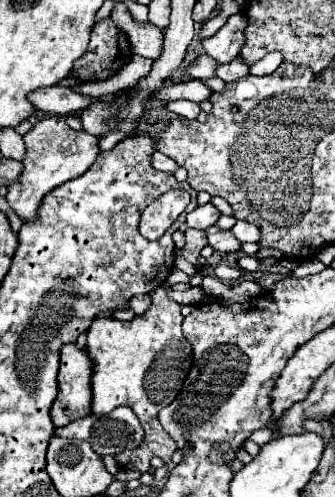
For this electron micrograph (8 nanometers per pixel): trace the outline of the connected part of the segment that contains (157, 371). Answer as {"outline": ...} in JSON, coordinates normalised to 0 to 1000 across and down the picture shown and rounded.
{"outline":[[[472,579],[472,588],[454,588],[454,616],[436,632],[388,648],[293,636],[263,660],[257,708],[275,724],[275,833],[310,837],[346,817],[382,817],[430,861],[430,885],[412,901],[376,903],[343,918],[364,942],[442,950],[460,918],[507,930],[525,909],[525,889],[478,857],[472,829],[525,801],[567,744],[567,692],[543,676],[543,640],[537,612],[501,600],[490,579]]]}

